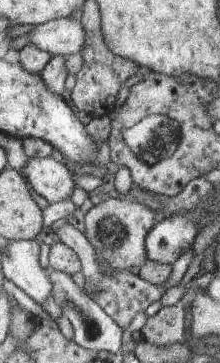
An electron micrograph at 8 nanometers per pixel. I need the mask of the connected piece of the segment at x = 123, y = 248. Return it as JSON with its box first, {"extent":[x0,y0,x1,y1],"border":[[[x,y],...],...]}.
{"extent":[83,194,156,271],"border":[[[113,194],[103,202],[90,205],[84,215],[83,234],[93,242],[100,252],[105,263],[109,263],[109,269],[113,271],[129,270],[135,266],[142,266],[148,258],[146,238],[156,225],[153,222],[155,210],[139,203],[136,200],[123,200],[123,196]]]}

